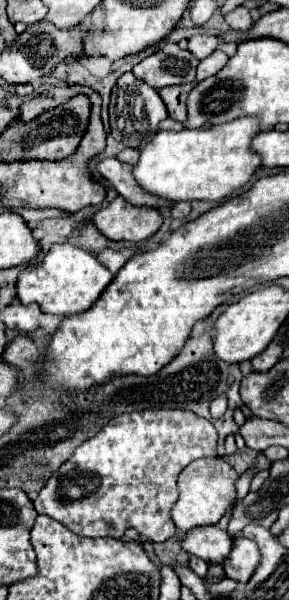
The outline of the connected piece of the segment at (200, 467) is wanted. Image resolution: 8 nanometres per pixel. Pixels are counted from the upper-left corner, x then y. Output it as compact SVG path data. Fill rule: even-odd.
M219 456L215 458L201 458L191 462L181 474L179 474L179 498L173 504L171 518L179 532L189 532L199 526L211 526L221 520L225 510L235 502L235 470Z

